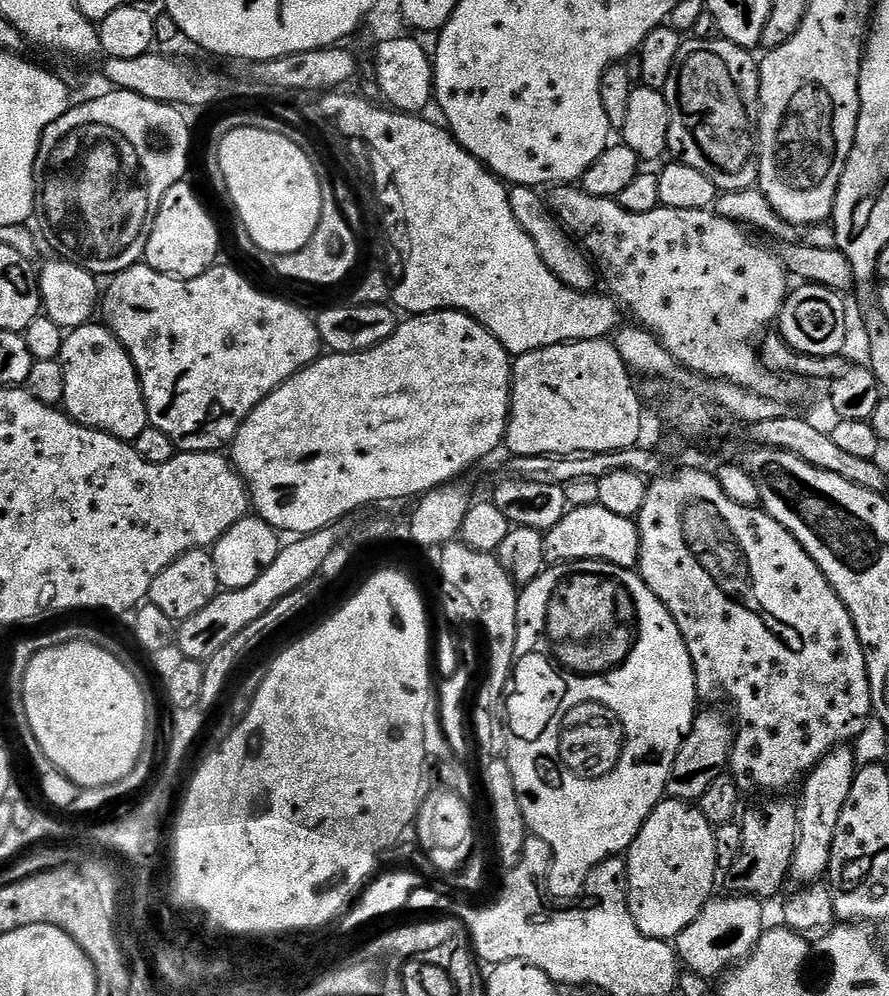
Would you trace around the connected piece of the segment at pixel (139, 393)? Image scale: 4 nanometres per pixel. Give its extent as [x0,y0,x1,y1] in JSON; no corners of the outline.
[59,323,149,442]

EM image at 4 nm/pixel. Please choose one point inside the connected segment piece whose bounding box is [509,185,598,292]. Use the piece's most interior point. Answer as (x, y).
(563, 257)

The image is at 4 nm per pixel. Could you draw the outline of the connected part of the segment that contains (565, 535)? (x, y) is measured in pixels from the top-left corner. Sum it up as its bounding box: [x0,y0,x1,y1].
[544,502,640,569]

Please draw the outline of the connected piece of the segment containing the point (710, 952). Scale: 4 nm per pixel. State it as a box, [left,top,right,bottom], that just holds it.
[674,895,766,978]

